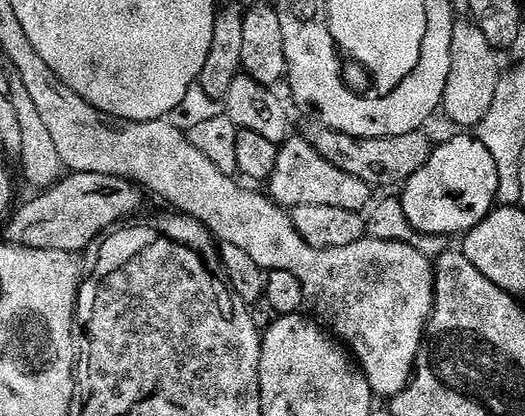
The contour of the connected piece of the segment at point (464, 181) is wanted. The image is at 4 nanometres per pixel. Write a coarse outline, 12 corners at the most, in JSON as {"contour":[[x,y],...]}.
{"contour":[[479,136],[452,137],[399,194],[429,238],[468,233],[497,204]]}

